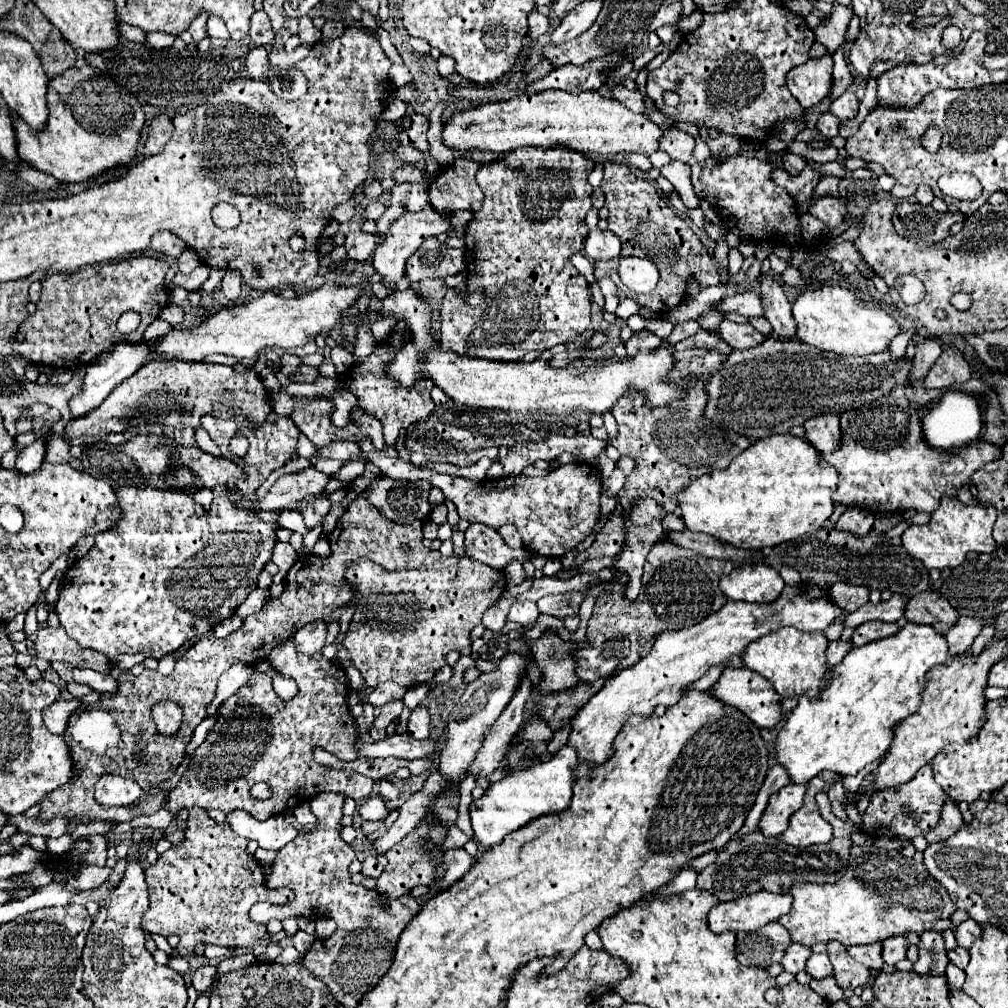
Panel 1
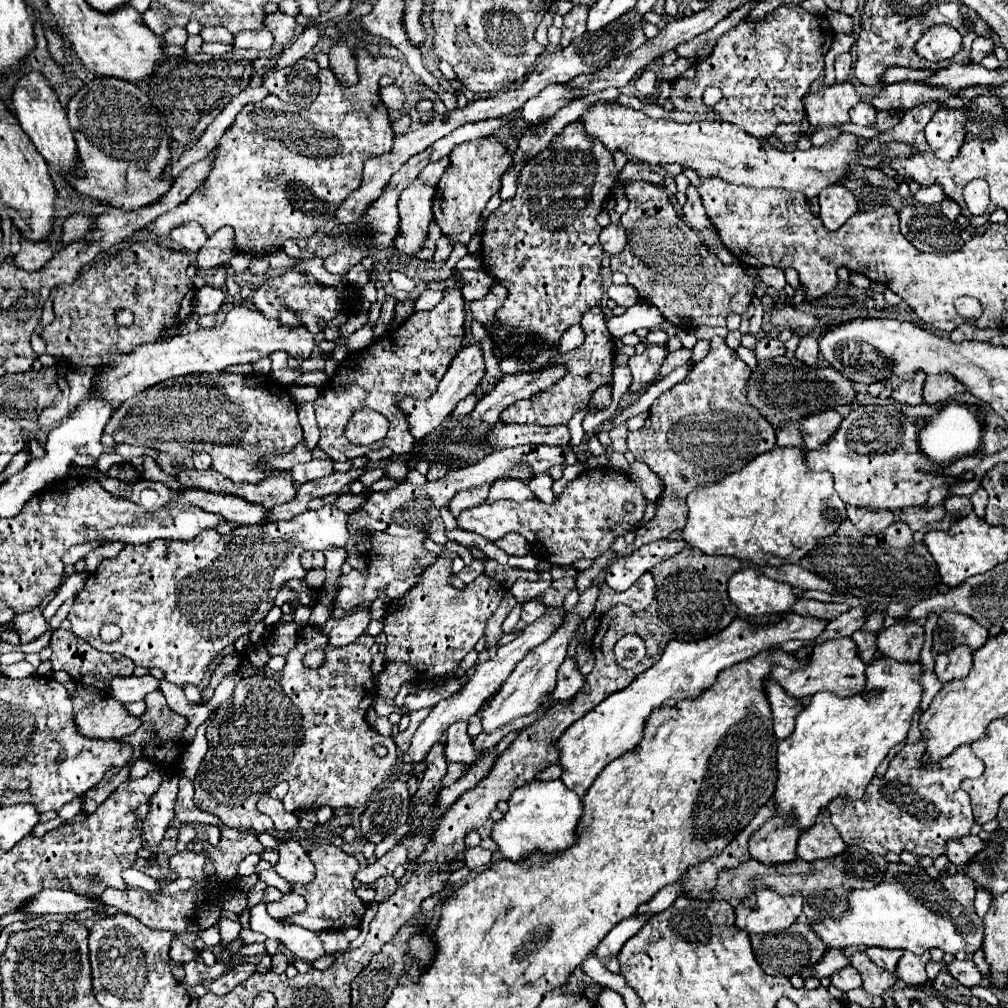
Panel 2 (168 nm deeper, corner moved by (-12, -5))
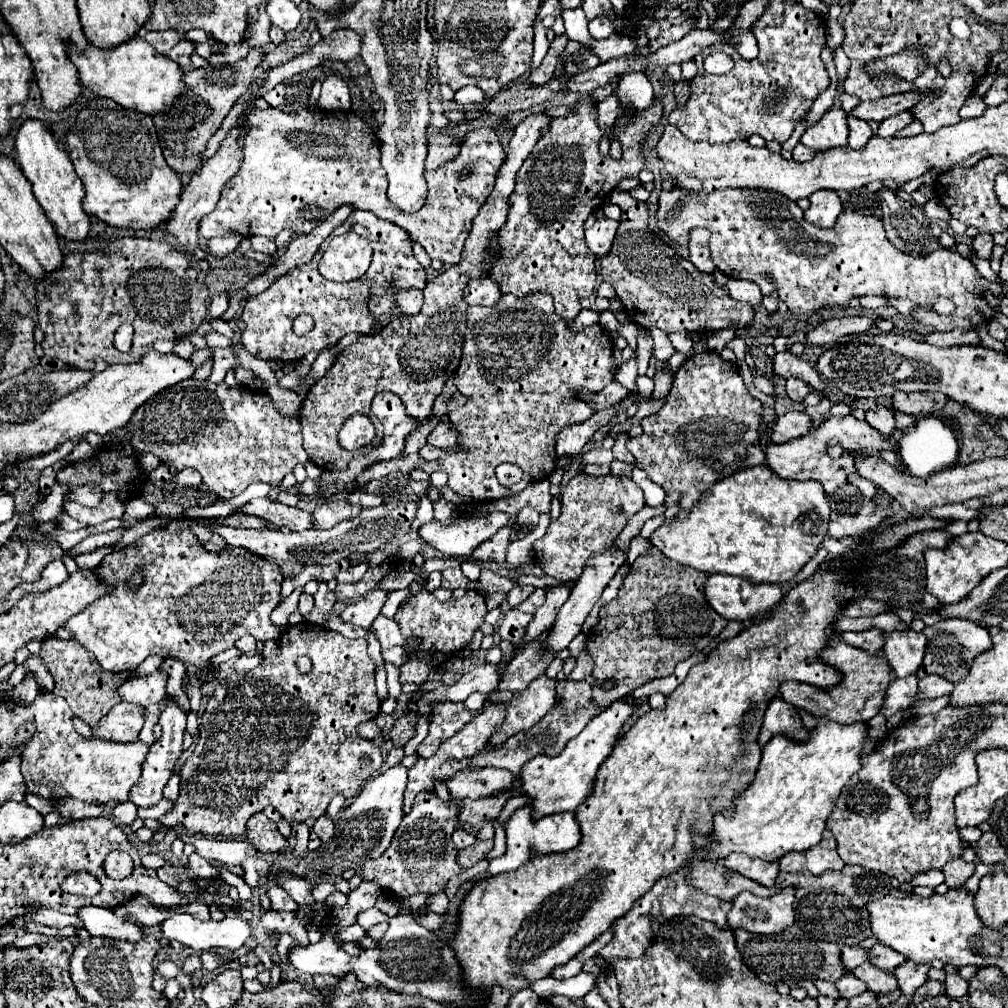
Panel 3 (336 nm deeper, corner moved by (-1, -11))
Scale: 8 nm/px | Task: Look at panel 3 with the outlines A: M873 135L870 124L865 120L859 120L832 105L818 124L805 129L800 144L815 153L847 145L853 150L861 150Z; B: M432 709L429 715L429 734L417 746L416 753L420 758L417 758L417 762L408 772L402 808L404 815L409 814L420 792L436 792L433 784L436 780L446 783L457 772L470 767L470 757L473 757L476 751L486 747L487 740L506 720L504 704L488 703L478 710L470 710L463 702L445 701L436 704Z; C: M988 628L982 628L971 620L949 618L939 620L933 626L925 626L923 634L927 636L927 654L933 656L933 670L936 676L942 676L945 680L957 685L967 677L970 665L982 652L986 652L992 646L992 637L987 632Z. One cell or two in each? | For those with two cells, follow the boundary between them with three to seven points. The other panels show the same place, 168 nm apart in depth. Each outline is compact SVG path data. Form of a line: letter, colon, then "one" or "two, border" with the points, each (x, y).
A: two, border (847, 114), (845, 116), (848, 144)
B: two, border (483, 708), (473, 719), (448, 737), (432, 755), (420, 757)
C: one

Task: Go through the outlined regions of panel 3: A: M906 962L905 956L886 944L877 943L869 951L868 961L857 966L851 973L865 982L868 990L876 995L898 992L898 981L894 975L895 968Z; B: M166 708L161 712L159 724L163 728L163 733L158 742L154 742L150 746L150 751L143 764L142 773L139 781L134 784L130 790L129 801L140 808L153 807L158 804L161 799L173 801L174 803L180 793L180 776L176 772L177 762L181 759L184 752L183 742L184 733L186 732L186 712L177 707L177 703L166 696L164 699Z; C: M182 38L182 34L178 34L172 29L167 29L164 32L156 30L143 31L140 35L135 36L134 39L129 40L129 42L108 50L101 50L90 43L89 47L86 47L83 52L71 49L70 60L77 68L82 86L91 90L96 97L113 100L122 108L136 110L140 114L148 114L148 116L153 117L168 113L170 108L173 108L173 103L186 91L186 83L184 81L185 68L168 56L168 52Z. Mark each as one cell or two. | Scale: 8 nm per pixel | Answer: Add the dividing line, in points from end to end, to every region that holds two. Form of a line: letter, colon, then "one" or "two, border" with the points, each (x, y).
A: two, border (868, 961), (882, 969), (893, 971)
B: two, border (176, 772), (162, 788), (161, 795), (163, 798)
C: two, border (141, 34), (150, 45), (160, 53), (167, 55)

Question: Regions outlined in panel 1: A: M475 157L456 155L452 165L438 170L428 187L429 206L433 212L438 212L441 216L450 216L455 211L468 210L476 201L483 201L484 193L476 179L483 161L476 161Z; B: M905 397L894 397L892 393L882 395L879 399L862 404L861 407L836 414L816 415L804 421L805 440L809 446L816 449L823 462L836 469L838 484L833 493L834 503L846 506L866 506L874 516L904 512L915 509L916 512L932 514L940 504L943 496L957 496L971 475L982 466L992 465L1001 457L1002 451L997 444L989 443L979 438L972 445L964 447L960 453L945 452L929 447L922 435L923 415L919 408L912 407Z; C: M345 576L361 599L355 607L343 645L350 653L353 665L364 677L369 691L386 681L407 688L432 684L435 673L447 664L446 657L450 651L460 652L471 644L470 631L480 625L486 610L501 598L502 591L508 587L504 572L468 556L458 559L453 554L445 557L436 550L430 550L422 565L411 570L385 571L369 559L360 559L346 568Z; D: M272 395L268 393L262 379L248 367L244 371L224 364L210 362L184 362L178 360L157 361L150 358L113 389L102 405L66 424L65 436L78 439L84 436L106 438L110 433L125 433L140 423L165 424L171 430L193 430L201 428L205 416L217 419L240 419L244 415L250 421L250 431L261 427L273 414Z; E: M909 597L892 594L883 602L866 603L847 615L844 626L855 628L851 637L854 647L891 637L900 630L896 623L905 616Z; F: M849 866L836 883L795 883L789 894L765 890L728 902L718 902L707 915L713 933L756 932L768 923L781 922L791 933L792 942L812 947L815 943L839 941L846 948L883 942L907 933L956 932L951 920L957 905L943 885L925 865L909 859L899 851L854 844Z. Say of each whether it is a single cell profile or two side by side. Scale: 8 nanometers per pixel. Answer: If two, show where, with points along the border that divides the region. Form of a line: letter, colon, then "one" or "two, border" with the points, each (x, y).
A: one
B: two, border (839, 416), (839, 446), (831, 452), (821, 454)
C: one
D: one
E: two, border (895, 622), (876, 619), (862, 622), (854, 627)
F: two, border (789, 893), (792, 898), (791, 905), (779, 921)

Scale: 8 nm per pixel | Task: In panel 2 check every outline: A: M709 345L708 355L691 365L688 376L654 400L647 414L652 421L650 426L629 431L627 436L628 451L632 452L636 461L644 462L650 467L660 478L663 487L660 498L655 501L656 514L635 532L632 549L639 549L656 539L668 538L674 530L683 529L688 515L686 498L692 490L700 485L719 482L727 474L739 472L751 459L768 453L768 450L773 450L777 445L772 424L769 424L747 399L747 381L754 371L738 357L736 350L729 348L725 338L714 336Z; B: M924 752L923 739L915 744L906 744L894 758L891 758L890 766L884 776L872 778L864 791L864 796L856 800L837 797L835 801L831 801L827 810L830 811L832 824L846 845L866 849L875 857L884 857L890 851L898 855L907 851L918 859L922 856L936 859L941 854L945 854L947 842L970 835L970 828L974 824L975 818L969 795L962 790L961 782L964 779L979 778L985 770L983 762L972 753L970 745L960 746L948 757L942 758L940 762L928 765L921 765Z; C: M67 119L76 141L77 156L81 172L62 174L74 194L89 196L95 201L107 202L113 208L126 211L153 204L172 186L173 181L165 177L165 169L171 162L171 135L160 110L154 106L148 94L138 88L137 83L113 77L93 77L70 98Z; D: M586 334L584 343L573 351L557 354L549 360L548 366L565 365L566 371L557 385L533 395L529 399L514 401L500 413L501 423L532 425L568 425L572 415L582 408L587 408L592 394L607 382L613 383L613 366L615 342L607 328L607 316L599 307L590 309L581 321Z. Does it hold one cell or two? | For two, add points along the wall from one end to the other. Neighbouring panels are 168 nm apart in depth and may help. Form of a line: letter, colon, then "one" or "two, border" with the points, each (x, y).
A: one
B: one
C: one
D: one

